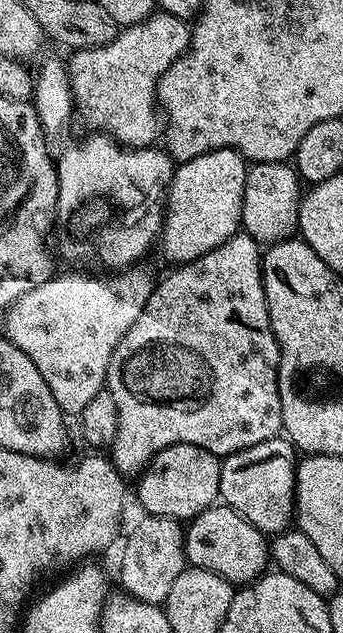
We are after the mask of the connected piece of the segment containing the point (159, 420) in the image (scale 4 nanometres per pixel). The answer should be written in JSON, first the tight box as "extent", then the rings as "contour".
{"extent":[105,231,283,475],"contour":[[[239,231],[234,237],[227,239],[227,243],[215,247],[215,251],[207,251],[207,255],[203,255],[199,259],[178,264],[174,268],[177,269],[174,273],[167,274],[162,281],[160,278],[154,284],[151,299],[147,299],[147,307],[143,307],[139,319],[135,319],[135,323],[131,323],[127,333],[119,339],[119,343],[111,355],[105,376],[106,386],[111,399],[115,399],[115,411],[117,412],[117,429],[113,432],[111,460],[118,473],[122,475],[140,474],[155,454],[172,445],[191,443],[216,453],[218,457],[224,459],[230,453],[238,453],[247,447],[255,447],[255,443],[263,443],[282,432],[283,411],[279,407],[279,383],[277,382],[277,366],[281,364],[281,348],[277,346],[273,329],[269,325],[265,284],[261,282],[262,256],[262,246],[248,233]]]}

